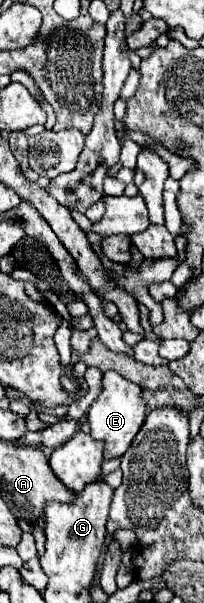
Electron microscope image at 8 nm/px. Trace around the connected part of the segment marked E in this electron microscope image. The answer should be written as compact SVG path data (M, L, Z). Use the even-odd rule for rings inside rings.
M117 371L103 373L101 393L91 405L87 413L87 421L91 427L91 437L101 439L105 443L105 459L123 455L129 449L129 443L141 429L141 423L145 423L145 409L147 409L147 403L139 385L125 381Z

